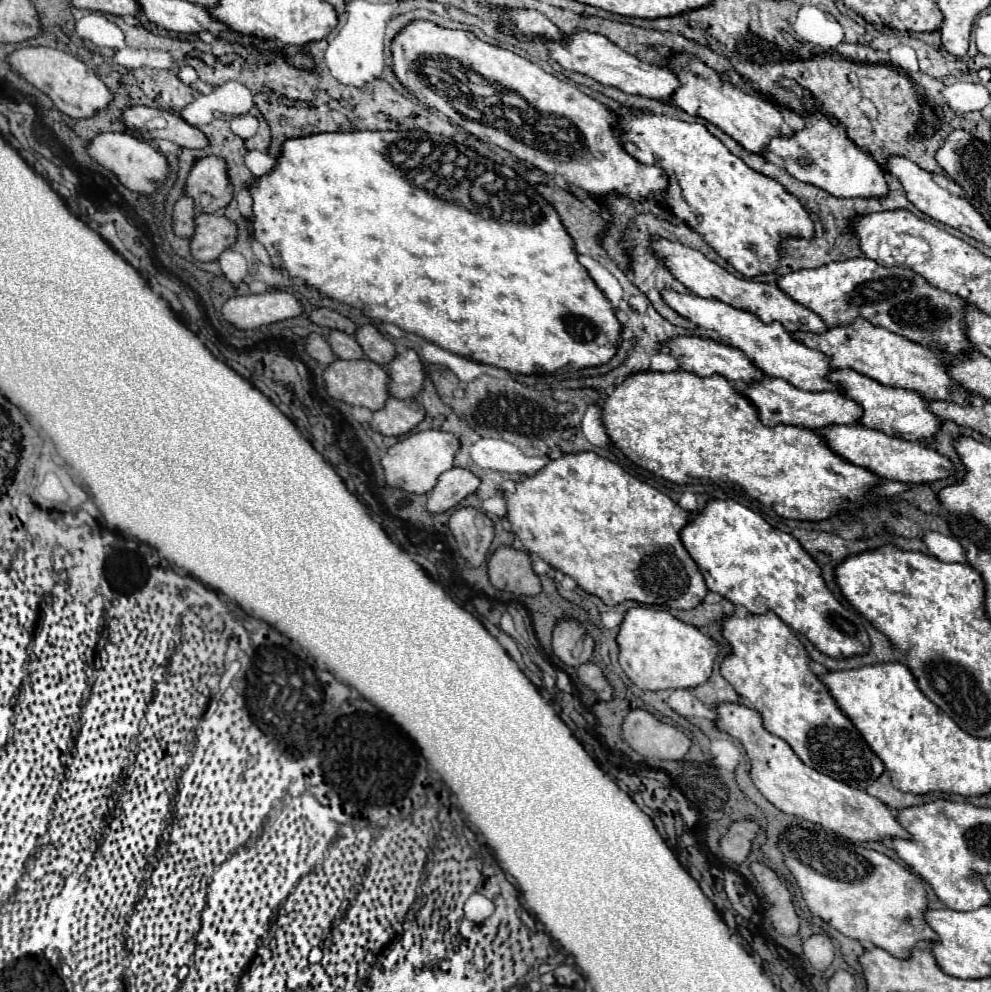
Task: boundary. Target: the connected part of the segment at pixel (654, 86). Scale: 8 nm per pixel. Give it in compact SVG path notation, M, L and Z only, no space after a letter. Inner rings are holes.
M574 31L570 35L570 41L546 41L546 47L550 51L550 57L558 61L564 69L582 73L602 85L612 85L624 93L640 95L646 99L656 99L662 103L668 103L674 91L680 87L680 79L674 71L666 67L658 67L652 63L644 63L636 59L634 55L628 55L620 47L616 47L612 41L608 41L604 35L588 33L588 31Z

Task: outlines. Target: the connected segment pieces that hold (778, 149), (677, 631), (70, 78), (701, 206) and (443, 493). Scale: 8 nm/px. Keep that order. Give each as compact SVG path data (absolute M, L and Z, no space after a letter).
M828 113L802 115L806 127L796 131L788 139L772 139L768 145L770 155L776 155L784 161L784 169L798 181L810 183L828 191L834 197L862 197L862 199L886 199L888 179L872 155L860 149L854 141L848 139L846 131L832 121Z
M644 605L628 609L620 633L620 665L628 679L646 691L662 689L692 689L710 679L712 665L720 653L720 645L704 635L698 627L688 625L668 611L650 609Z
M24 47L16 49L8 57L8 61L20 77L24 77L28 83L46 93L54 101L54 105L68 117L96 117L98 111L106 109L114 101L114 93L110 93L110 89L96 77L96 73L90 67L64 51L50 47Z
M630 109L630 115L618 115L618 121L624 127L624 149L638 161L658 165L668 173L670 187L666 201L672 205L676 217L702 235L704 241L742 275L758 277L762 273L776 273L780 265L780 243L784 239L812 239L816 235L810 215L802 209L802 203L794 195L786 193L786 189L782 189L782 185L774 179L746 167L714 135L710 135L704 125L652 115L638 109Z
M454 467L440 475L438 485L432 489L428 497L428 511L430 513L442 513L452 509L456 503L460 503L464 497L474 493L480 487L480 477L470 473L468 469Z

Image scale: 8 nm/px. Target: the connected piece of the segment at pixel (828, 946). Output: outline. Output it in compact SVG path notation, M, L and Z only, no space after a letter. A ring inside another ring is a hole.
M812 935L804 941L804 953L816 969L824 971L834 959L834 945L826 935Z

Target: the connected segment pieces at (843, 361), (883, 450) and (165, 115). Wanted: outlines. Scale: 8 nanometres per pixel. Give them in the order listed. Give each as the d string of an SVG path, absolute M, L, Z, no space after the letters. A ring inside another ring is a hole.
M858 317L852 325L840 325L832 327L824 335L816 333L794 333L802 343L806 343L812 349L822 351L830 357L830 365L834 369L854 369L856 373L862 373L882 385L900 387L908 391L918 391L924 397L936 399L936 401L958 401L958 405L966 405L970 399L970 391L962 389L948 373L946 365L942 365L942 359L936 351L922 347L918 343L908 341L906 337L898 337L878 325L872 325L870 321Z
M834 425L822 429L820 435L826 439L826 443L834 453L838 453L840 457L844 457L854 465L866 467L868 471L884 479L902 481L908 485L920 485L920 483L934 483L940 479L948 479L954 475L952 461L940 455L936 449L920 443L910 443L898 437L890 437L878 429L862 429L862 425Z
M130 107L124 111L128 129L140 129L146 139L166 139L186 149L204 149L210 145L206 135L194 125L186 123L182 115L152 107Z

